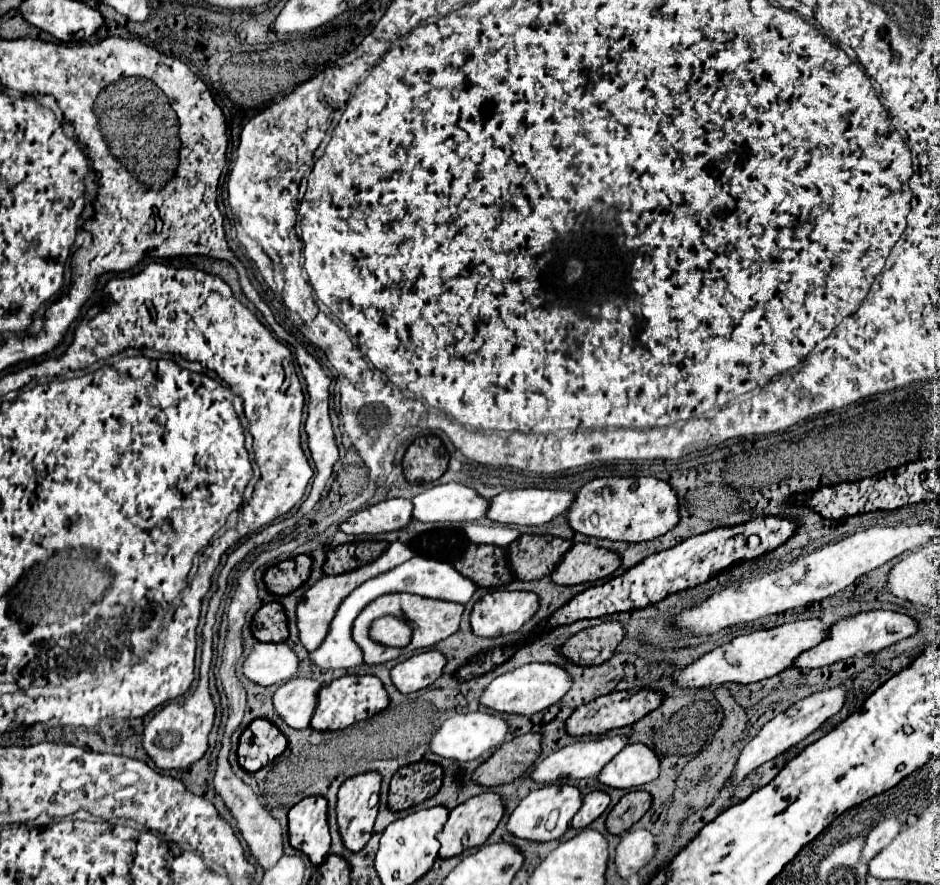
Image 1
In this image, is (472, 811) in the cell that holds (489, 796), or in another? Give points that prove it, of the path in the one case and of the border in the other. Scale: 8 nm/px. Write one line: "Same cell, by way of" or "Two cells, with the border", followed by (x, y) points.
Same cell, by way of (479, 803)

